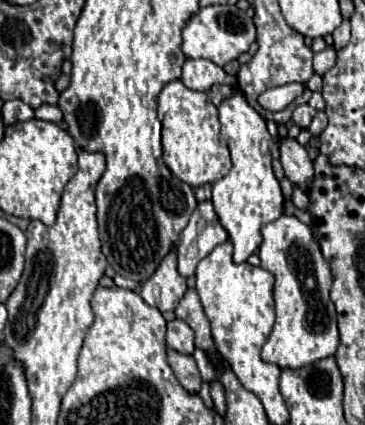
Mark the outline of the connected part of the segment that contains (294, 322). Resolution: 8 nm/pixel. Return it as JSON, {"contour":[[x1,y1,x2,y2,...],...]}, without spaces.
{"contour":[[280,216,276,222,270,222,262,228,262,244,260,244,260,260,262,268,272,272,276,278,274,284,274,304,276,304,276,324,268,336,268,342,262,348,262,360,276,364,278,368,292,368,298,370,302,366,308,366,316,360,334,356,340,336,338,336,338,326,336,326,336,310,334,302,330,300,330,286,332,286,332,276,330,268,318,248,318,244,312,240,312,230,302,224,294,216]]}

